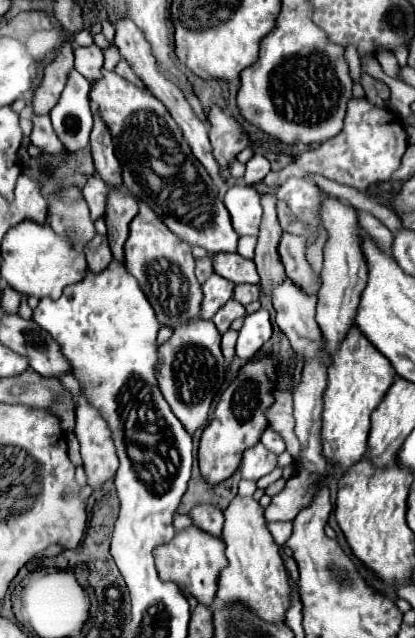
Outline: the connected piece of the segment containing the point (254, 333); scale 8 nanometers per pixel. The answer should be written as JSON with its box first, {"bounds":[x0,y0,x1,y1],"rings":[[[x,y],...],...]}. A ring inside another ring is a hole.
{"bounds":[236,309,272,359],"rings":[[[258,309],[252,315],[244,317],[244,325],[238,333],[236,343],[236,355],[240,359],[252,359],[254,353],[270,339],[272,325],[270,325],[270,313],[268,309]]]}

